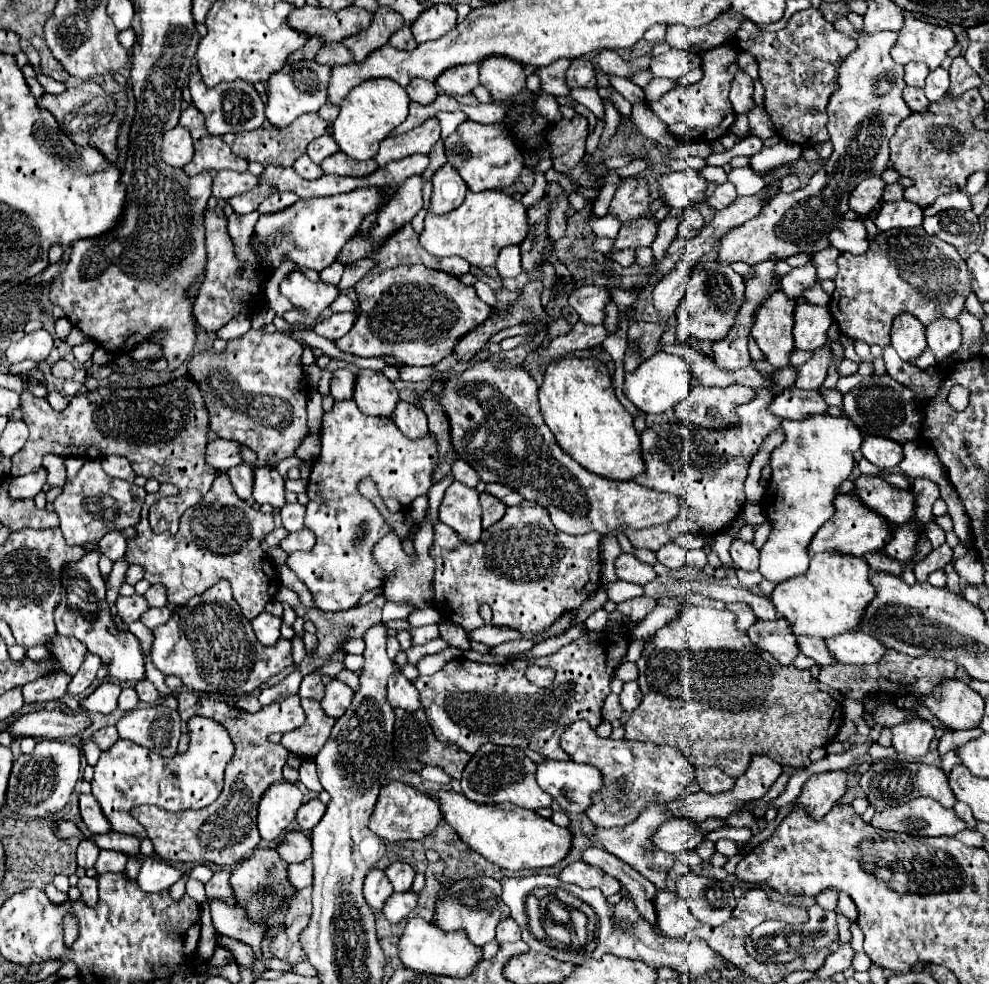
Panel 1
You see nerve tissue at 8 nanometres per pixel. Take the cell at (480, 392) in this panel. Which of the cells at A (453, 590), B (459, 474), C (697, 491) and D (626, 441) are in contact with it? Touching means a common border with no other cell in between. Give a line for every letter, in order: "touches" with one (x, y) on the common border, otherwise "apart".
A: touches (553, 523)
B: touches (470, 465)
C: touches (655, 491)
D: touches (568, 453)

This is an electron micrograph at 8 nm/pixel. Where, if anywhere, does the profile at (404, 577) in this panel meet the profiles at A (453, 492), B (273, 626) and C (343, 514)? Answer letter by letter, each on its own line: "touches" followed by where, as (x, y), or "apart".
A: touches (442, 499)
B: apart
C: touches (374, 560)

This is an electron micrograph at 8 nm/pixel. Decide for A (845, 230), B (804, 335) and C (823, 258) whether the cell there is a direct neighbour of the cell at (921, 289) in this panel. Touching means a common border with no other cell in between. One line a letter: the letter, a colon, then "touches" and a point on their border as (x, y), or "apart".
A: touches (856, 253)
B: touches (830, 313)
C: touches (837, 265)

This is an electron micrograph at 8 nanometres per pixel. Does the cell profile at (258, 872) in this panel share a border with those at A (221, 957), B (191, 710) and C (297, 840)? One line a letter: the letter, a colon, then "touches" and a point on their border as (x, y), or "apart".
A: apart
B: touches (246, 857)
C: touches (282, 857)

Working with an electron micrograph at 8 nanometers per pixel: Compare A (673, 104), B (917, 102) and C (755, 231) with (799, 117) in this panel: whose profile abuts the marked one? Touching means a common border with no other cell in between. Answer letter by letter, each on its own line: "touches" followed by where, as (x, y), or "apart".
A: touches (734, 46)
B: apart
C: touches (836, 89)

